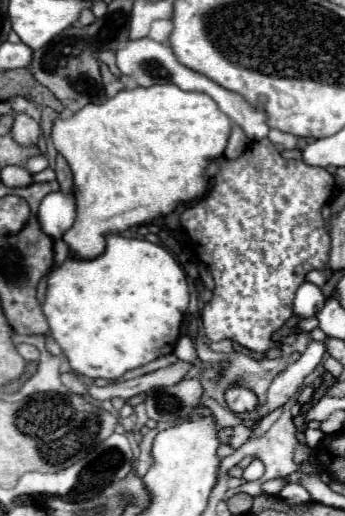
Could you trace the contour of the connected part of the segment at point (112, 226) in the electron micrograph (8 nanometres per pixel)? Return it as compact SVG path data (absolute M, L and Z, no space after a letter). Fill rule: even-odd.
M174 83L122 89L100 105L86 105L78 113L64 113L54 121L52 141L74 173L76 221L64 233L70 253L80 259L94 259L104 251L106 233L122 233L134 225L148 223L158 215L168 215L178 203L188 203L206 193L206 165L220 157L230 137L232 121L218 109L206 93L182 91Z

